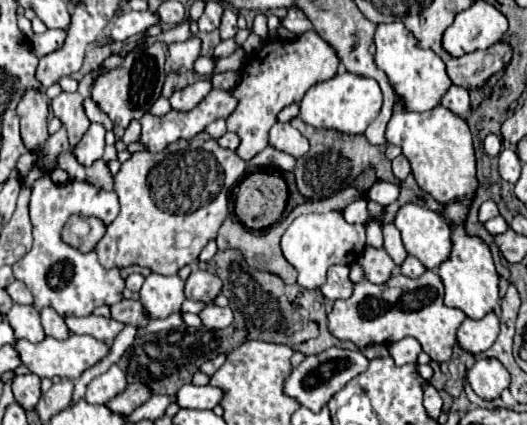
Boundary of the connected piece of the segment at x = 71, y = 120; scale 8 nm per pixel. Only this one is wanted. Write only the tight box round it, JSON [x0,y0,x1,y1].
[52,72,96,148]

